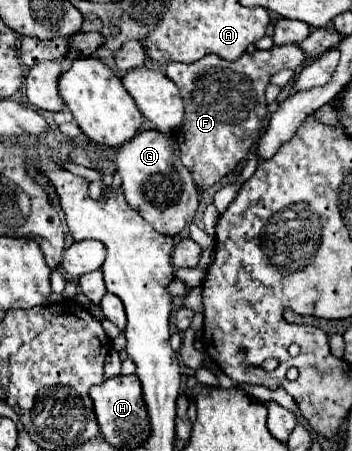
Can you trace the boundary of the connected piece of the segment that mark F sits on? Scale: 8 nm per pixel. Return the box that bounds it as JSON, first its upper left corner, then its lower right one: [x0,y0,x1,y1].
[165,45,307,189]

